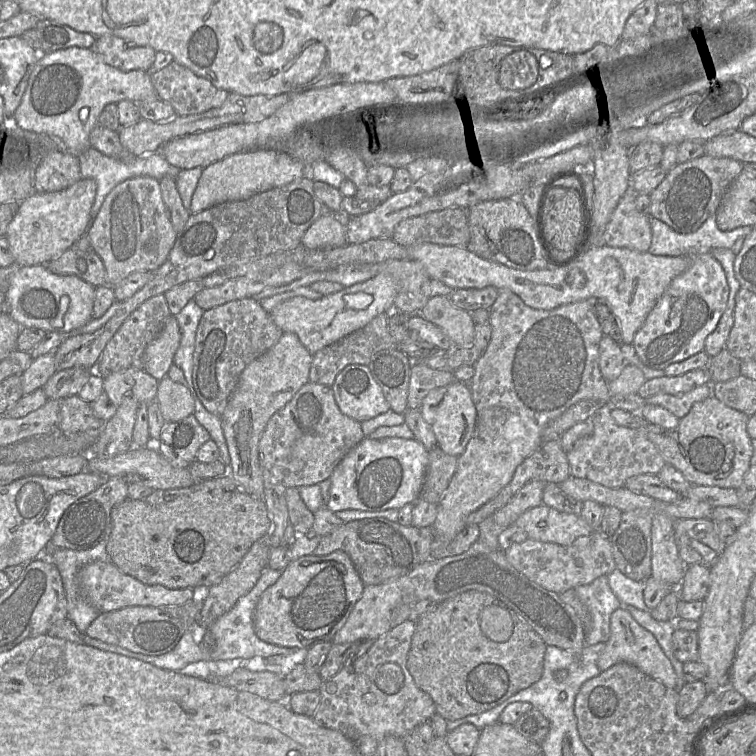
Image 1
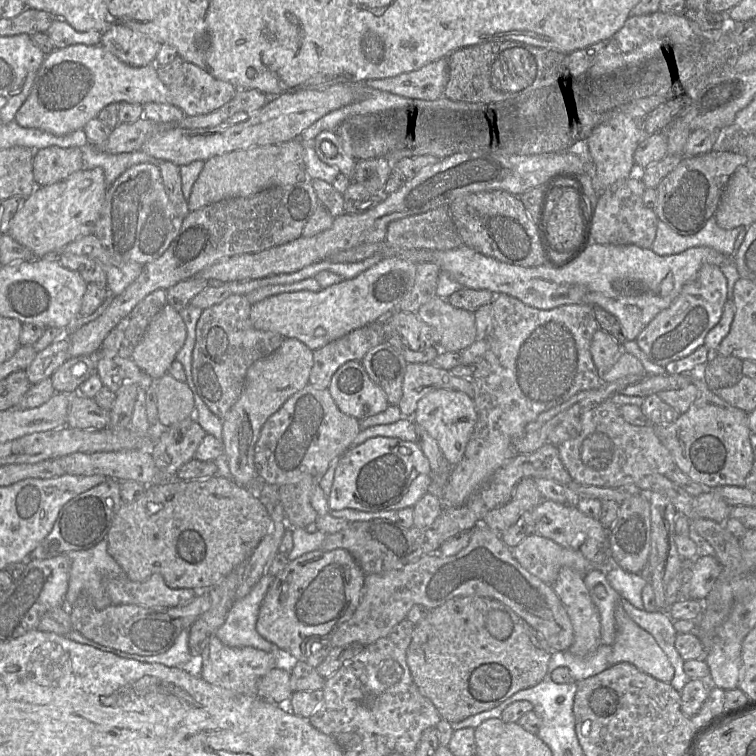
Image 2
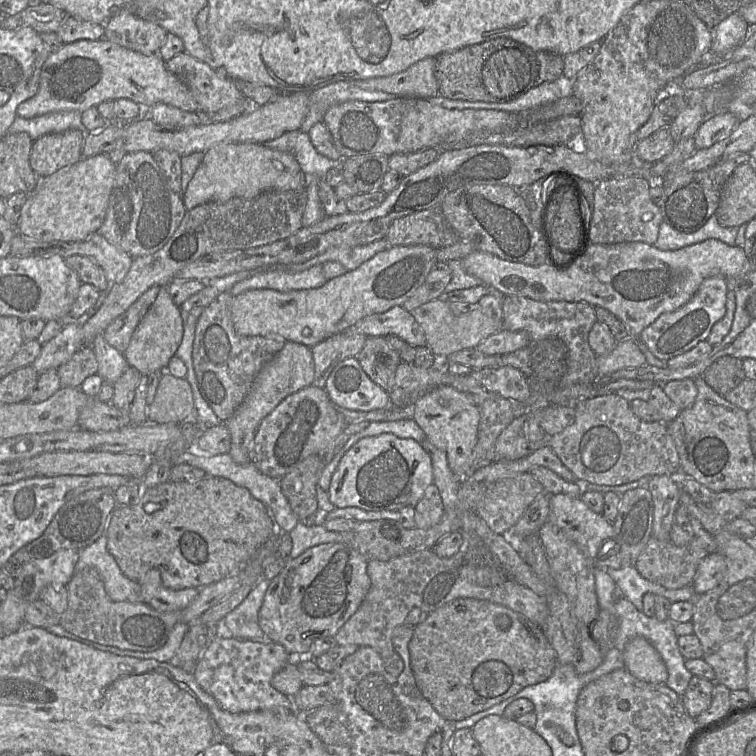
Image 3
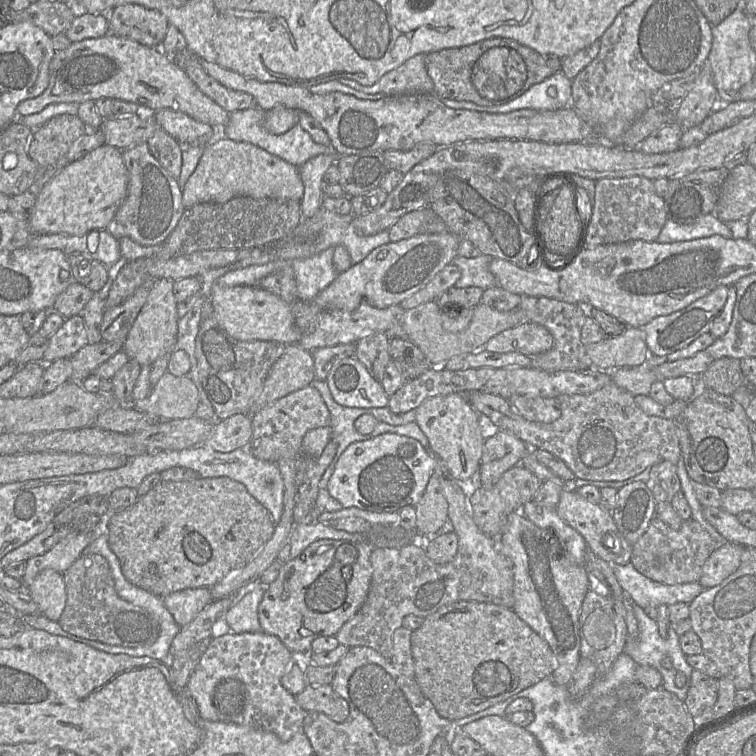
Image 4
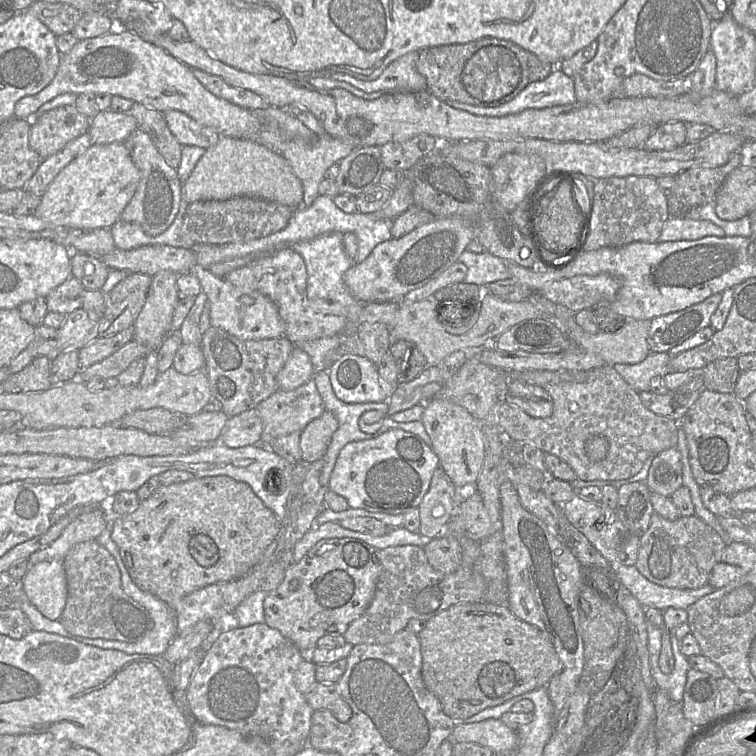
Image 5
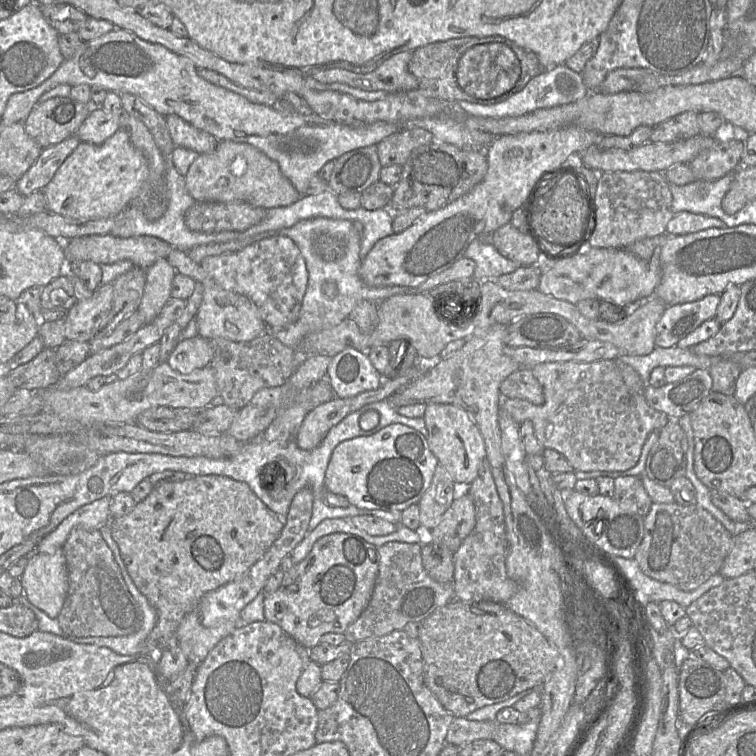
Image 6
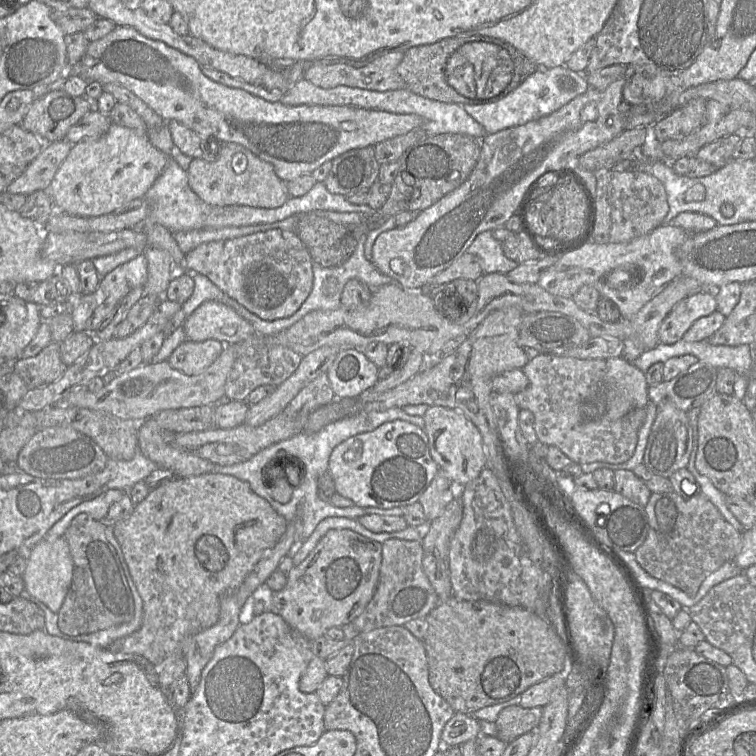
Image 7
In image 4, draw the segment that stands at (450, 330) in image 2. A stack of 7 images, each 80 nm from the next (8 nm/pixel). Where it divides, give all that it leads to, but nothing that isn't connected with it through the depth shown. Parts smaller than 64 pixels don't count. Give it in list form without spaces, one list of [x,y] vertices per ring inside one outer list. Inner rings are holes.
[[[436,300],[408,309],[404,313],[406,339],[420,348],[431,366],[441,366],[452,357],[464,356],[483,349],[486,342],[495,335],[525,322],[528,322],[528,319],[519,308],[510,311],[498,311],[479,303],[474,308],[469,326],[462,332],[452,333],[443,327],[441,307]]]

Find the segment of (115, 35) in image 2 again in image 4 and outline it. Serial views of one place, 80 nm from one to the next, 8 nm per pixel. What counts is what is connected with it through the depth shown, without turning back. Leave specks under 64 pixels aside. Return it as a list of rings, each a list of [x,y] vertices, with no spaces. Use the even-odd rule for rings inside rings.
[[[140,4],[116,6],[108,14],[109,33],[160,48],[170,25],[164,14]]]

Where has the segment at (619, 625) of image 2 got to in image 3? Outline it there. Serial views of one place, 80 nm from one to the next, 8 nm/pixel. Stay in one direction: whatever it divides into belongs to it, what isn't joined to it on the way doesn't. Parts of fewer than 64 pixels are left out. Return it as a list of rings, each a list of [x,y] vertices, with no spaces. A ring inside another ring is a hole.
[[[644,637],[630,639],[622,655],[625,668],[637,679],[656,684],[667,681],[667,667],[660,653]]]

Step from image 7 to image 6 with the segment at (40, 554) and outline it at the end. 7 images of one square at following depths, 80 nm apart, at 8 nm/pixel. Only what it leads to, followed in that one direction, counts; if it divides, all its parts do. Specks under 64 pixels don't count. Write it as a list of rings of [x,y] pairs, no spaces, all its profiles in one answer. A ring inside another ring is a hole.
[[[63,550],[54,554],[33,552],[20,579],[28,601],[50,618],[57,619],[68,591]]]

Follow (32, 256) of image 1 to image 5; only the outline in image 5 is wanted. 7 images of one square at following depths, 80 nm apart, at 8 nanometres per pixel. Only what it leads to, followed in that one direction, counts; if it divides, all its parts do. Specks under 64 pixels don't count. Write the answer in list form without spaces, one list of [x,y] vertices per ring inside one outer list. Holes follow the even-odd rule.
[[[124,142],[92,144],[49,184],[35,215],[45,222],[70,229],[90,231],[110,228],[120,219],[139,181],[140,172]]]

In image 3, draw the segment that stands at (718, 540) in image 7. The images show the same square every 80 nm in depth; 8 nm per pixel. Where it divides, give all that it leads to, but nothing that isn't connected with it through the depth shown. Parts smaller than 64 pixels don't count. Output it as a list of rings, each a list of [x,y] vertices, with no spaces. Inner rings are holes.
[[[651,536],[634,566],[640,575],[647,580],[668,589],[678,589],[692,585],[698,565],[707,555],[707,544],[701,537],[693,536],[687,545],[677,546],[672,541],[663,542]]]

